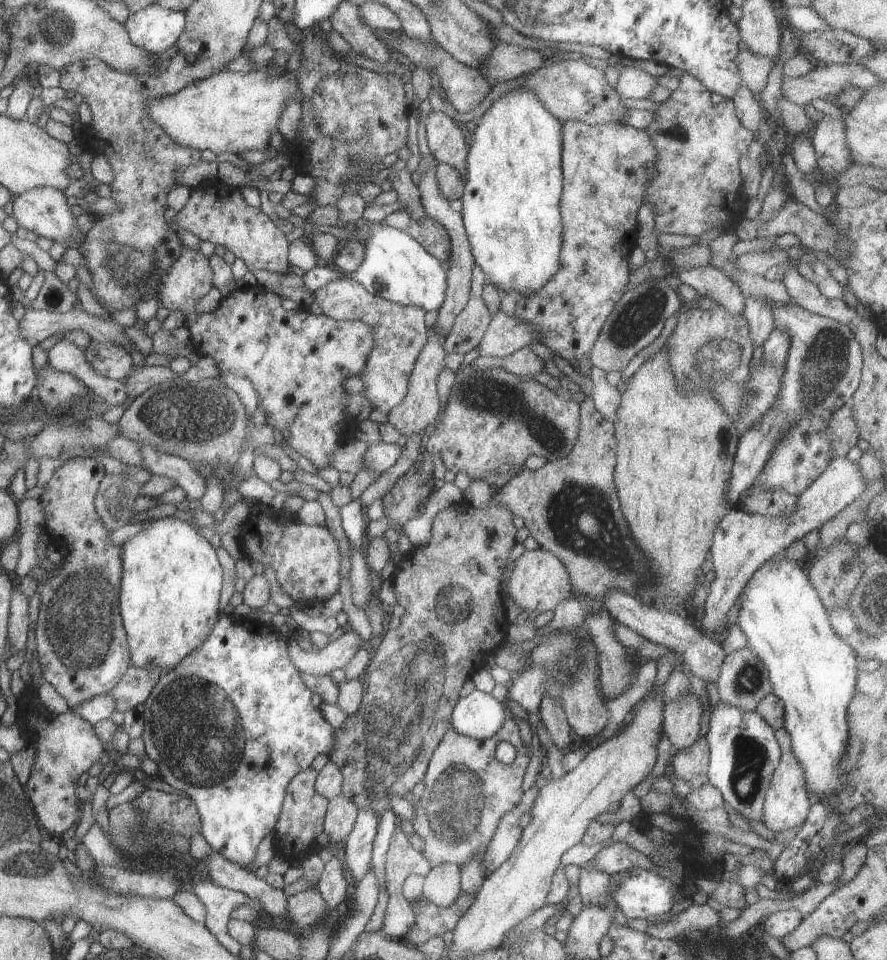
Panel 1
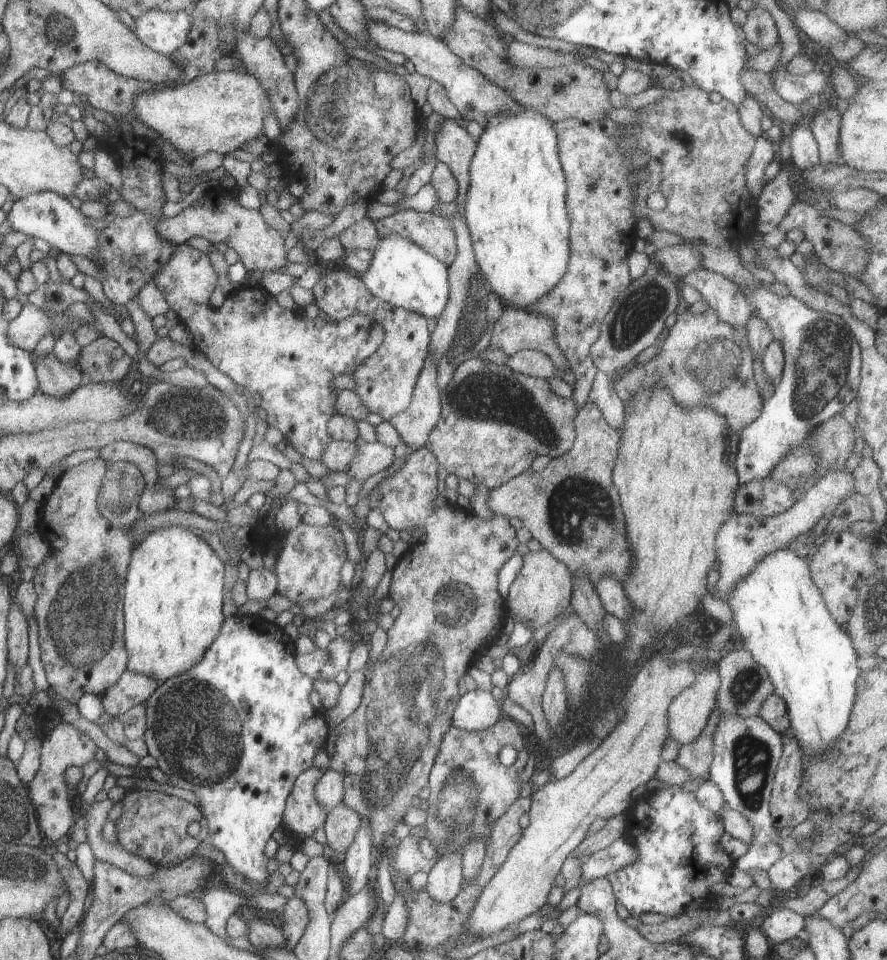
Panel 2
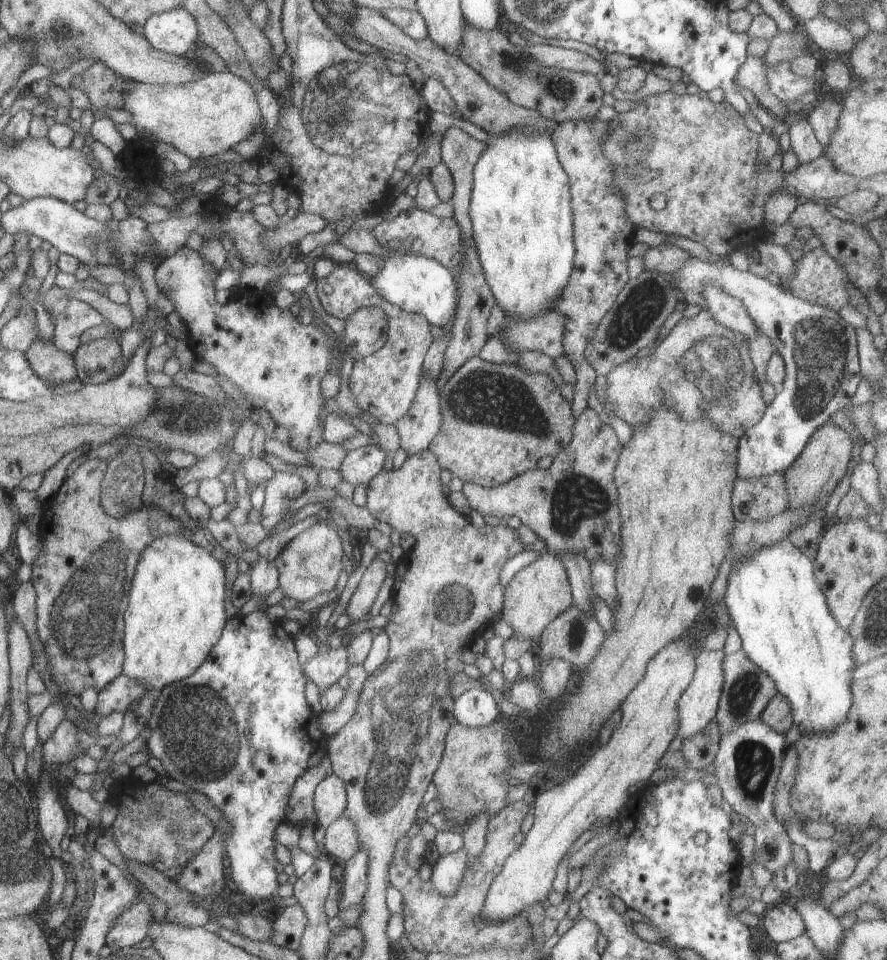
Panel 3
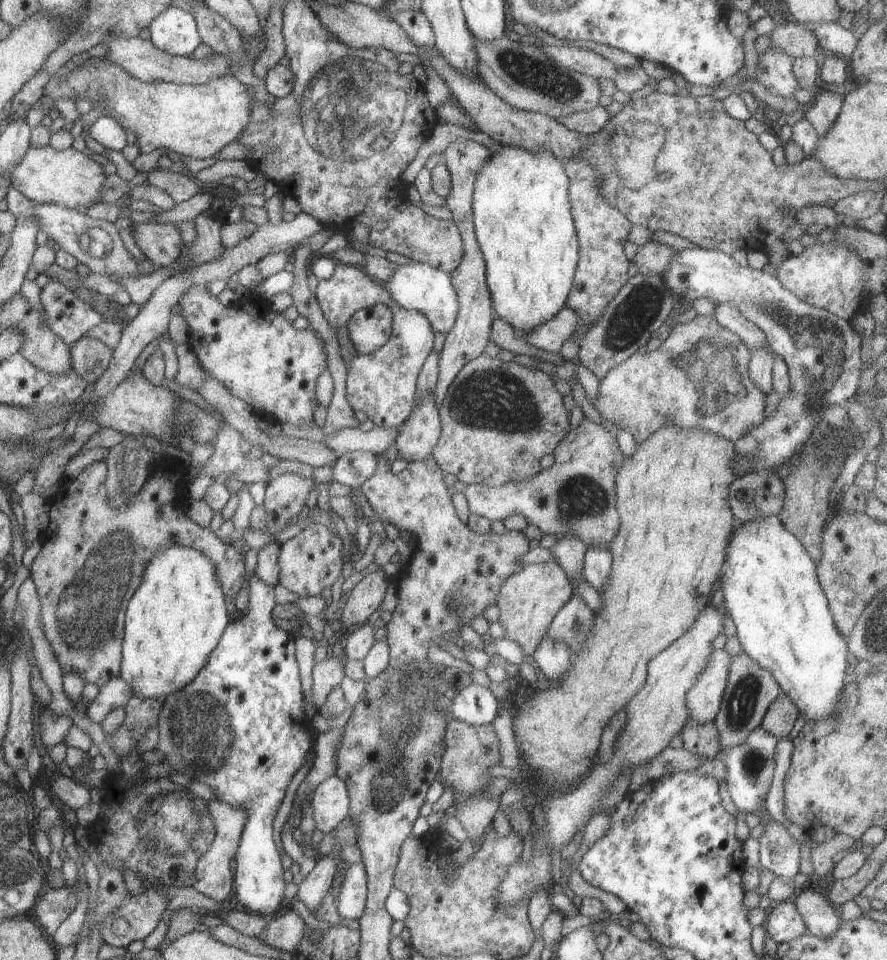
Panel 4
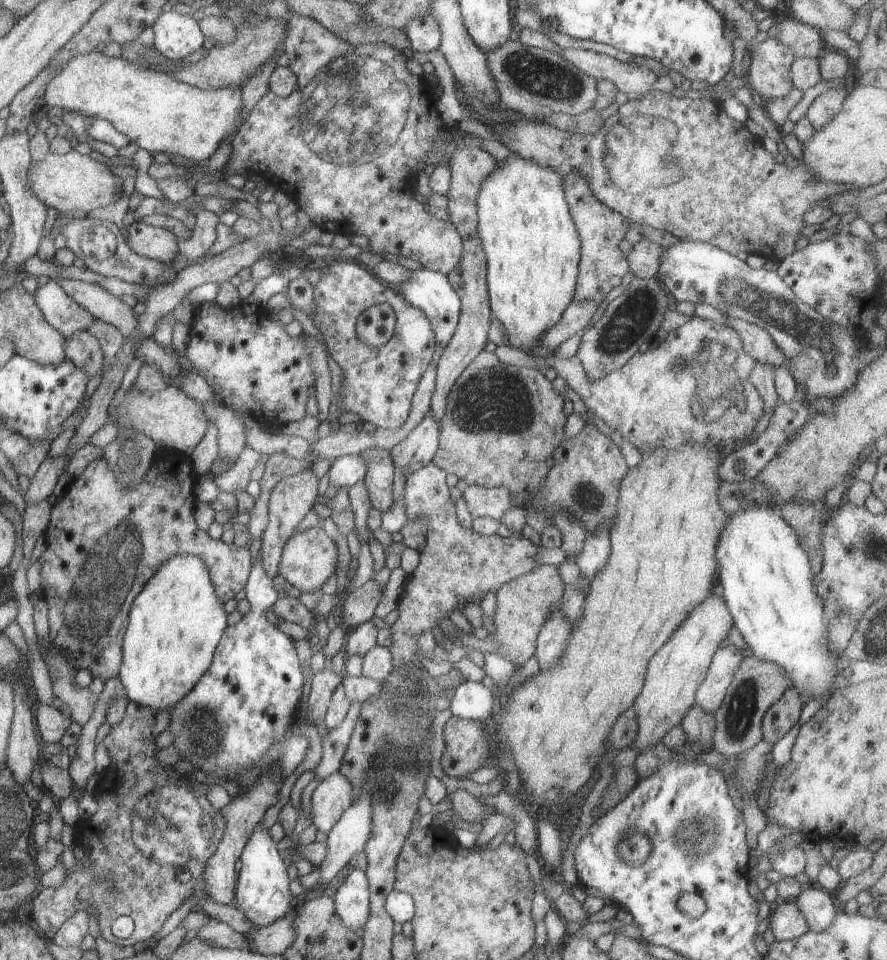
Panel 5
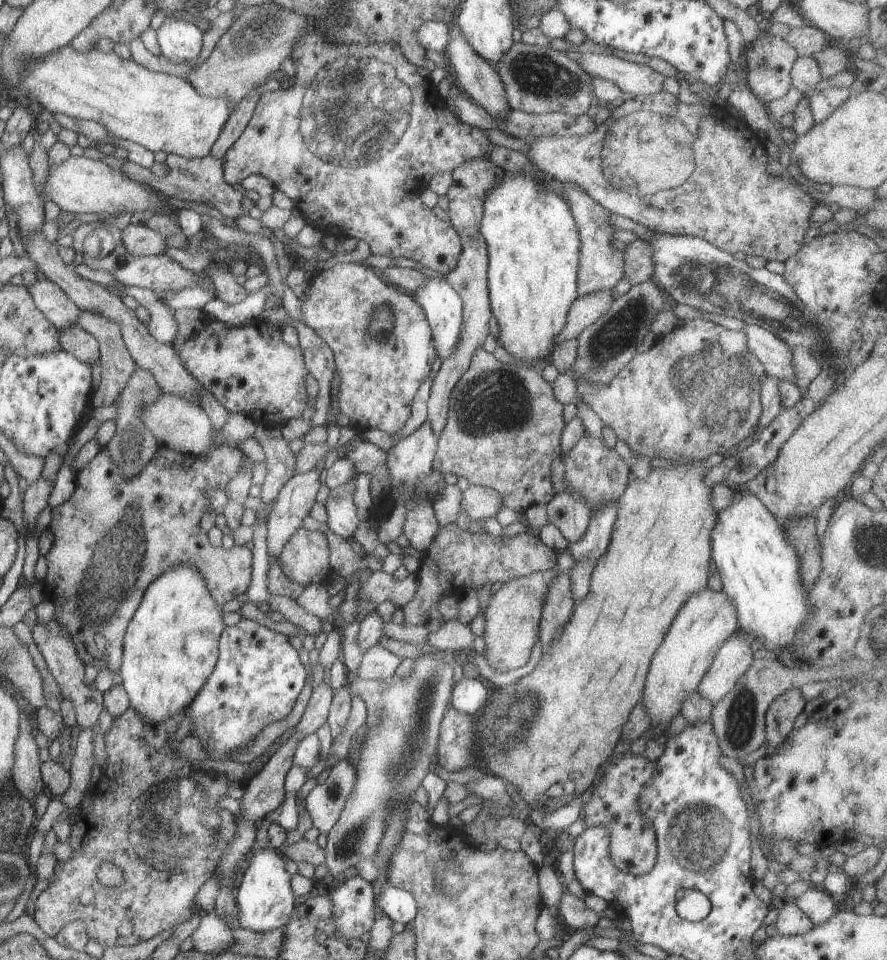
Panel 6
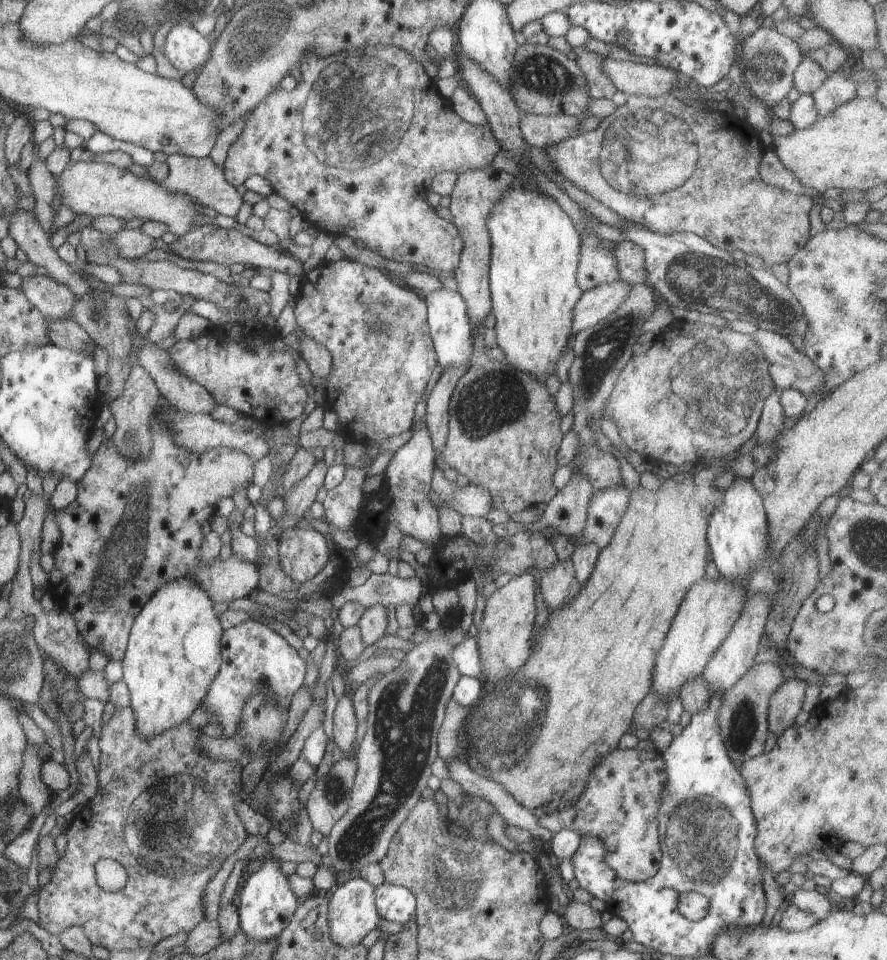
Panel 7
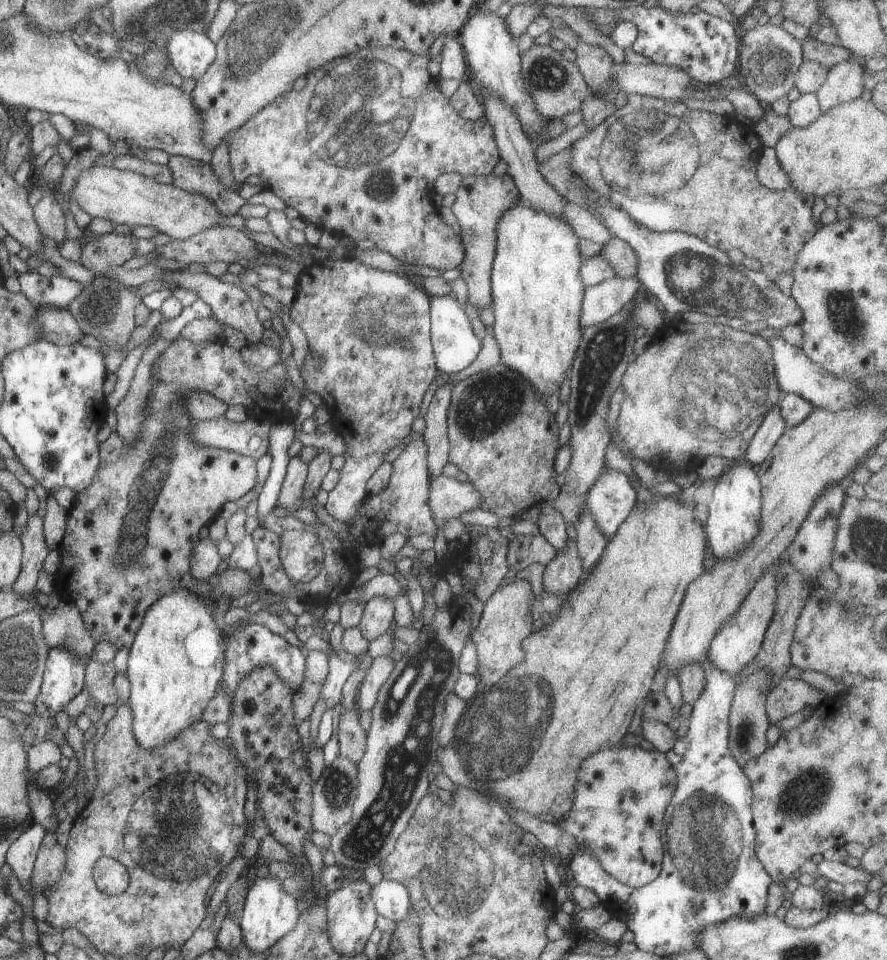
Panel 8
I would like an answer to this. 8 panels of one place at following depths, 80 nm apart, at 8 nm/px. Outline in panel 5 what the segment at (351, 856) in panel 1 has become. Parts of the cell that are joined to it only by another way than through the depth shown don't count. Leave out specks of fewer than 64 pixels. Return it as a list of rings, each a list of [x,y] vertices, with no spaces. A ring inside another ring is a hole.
[[[361,869],[352,870],[346,881],[332,894],[335,911],[342,924],[350,930],[358,930],[370,916],[370,893],[367,874]]]

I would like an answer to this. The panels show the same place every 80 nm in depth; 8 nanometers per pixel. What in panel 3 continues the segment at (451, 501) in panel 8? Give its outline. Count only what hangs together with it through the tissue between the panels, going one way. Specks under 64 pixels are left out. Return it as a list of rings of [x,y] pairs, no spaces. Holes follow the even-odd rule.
[[[589,406],[577,419],[575,419],[573,432],[574,434],[571,441],[566,446],[562,447],[560,454],[553,458],[553,462],[548,469],[545,470],[536,468],[528,470],[514,477],[512,480],[509,480],[506,484],[501,484],[500,486],[494,488],[484,488],[479,484],[466,482],[461,493],[466,496],[466,500],[468,500],[470,508],[472,508],[472,510],[476,510],[476,512],[482,513],[484,516],[496,516],[496,518],[500,518],[504,521],[510,518],[510,516],[518,517],[521,524],[528,526],[538,536],[538,538],[546,542],[547,551],[552,550],[552,555],[555,555],[556,557],[558,554],[574,552],[574,554],[584,554],[584,558],[586,558],[589,563],[591,563],[592,560],[596,562],[598,557],[600,557],[600,560],[610,562],[610,564],[614,565],[614,560],[616,560],[618,552],[623,549],[623,541],[621,536],[622,518],[620,516],[620,508],[618,508],[618,489],[614,482],[614,469],[616,468],[620,454],[622,454],[623,446],[619,443],[618,437],[612,430],[612,427],[602,424],[598,418],[598,414]]]

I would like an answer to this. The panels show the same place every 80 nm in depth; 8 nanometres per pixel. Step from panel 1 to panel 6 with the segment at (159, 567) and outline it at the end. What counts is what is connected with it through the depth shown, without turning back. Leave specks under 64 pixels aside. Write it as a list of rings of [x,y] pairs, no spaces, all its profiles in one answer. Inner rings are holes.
[[[180,563],[173,566],[169,571],[161,574],[146,589],[141,605],[137,608],[137,612],[134,613],[132,620],[129,622],[128,632],[125,634],[124,640],[124,660],[122,661],[120,670],[118,670],[122,686],[128,693],[131,707],[137,710],[137,713],[145,719],[146,723],[157,725],[187,710],[190,703],[194,700],[194,697],[201,692],[202,687],[206,684],[206,681],[209,680],[209,676],[217,666],[220,654],[220,632],[222,632],[222,628],[224,628],[224,623],[225,622],[222,622],[222,612],[218,612],[216,600],[209,590],[208,583],[205,581],[204,576],[202,576],[200,568],[195,567],[192,563]]]

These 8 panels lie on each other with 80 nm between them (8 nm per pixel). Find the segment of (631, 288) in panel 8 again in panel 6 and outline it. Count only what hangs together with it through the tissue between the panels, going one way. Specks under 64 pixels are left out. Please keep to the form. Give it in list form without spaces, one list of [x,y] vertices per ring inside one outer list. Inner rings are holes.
[[[602,289],[579,296],[570,305],[565,329],[562,330],[562,332],[555,338],[555,344],[561,344],[565,340],[577,338],[577,336],[587,326],[594,324],[594,322],[596,322],[605,312],[608,312],[608,309],[612,306],[614,299],[614,289]]]

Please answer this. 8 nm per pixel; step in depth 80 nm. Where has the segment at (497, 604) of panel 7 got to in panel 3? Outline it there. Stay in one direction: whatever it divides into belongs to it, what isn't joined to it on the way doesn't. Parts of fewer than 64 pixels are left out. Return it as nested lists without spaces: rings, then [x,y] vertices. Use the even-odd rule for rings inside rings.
[[[547,550],[537,560],[517,572],[505,588],[501,618],[514,629],[519,640],[532,640],[530,651],[536,653],[546,626],[573,605],[571,586],[564,564]]]

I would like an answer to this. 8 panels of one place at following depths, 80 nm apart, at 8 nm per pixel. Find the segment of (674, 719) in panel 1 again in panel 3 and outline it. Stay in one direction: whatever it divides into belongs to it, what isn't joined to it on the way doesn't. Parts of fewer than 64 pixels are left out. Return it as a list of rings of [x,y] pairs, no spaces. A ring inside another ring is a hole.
[[[701,651],[696,656],[696,672],[692,682],[678,700],[678,737],[682,740],[700,734],[712,720],[715,720],[724,682],[724,672],[722,672],[724,656],[722,651]]]

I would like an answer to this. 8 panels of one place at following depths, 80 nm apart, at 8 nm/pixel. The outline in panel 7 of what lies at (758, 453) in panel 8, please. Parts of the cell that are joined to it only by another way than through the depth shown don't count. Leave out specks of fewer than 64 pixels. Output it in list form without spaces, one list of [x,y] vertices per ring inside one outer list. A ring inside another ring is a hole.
[[[772,388],[771,394],[765,400],[757,431],[755,436],[760,445],[768,445],[772,443],[787,426],[783,408],[779,399],[780,390]]]

